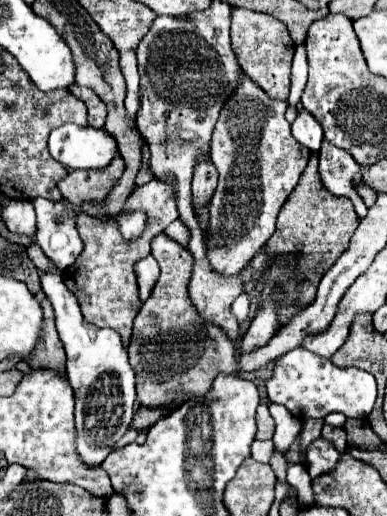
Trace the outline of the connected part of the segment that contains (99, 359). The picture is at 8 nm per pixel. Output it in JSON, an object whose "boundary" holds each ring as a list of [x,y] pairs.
{"boundary":[[[38,270],[42,292],[54,308],[58,336],[68,356],[66,376],[76,396],[76,450],[90,466],[100,466],[110,454],[112,446],[130,428],[134,416],[134,370],[128,362],[128,350],[122,346],[118,332],[112,328],[98,328],[84,322],[76,296],[66,288],[62,274]]]}

